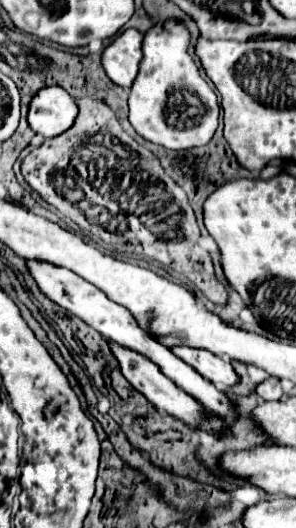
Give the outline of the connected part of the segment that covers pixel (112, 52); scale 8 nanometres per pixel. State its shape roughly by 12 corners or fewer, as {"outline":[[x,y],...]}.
{"outline":[[142,32],[116,34],[102,52],[114,84],[132,86],[142,58]]}

